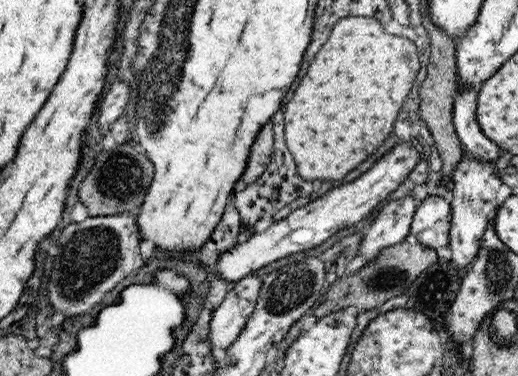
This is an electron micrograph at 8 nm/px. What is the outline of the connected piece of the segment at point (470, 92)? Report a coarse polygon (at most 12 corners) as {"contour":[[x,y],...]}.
{"contour":[[479,87],[457,90],[453,124],[474,157],[495,165],[498,147],[476,119]]}

